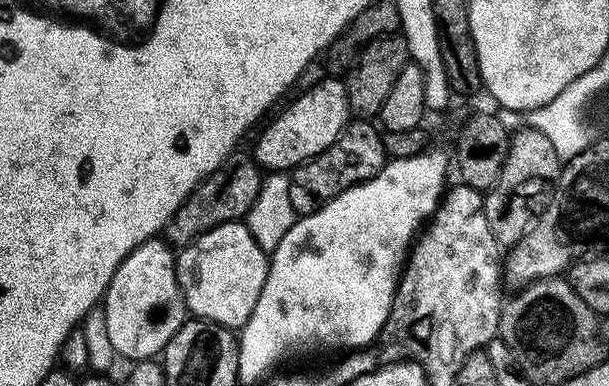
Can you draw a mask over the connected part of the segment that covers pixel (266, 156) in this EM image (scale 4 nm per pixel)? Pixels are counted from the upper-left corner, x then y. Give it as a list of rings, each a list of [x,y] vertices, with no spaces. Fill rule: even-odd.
[[[327,76],[318,82],[309,92],[292,97],[292,102],[264,128],[255,142],[253,157],[260,167],[267,172],[290,172],[303,162],[316,158],[321,152],[325,152],[337,140],[337,136],[347,127],[352,117],[351,105],[347,99],[347,87],[338,77]]]

